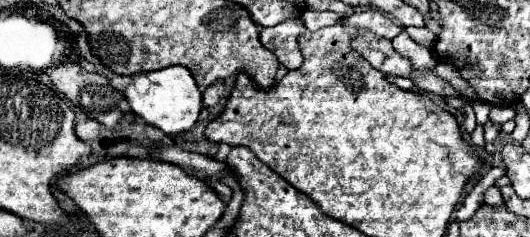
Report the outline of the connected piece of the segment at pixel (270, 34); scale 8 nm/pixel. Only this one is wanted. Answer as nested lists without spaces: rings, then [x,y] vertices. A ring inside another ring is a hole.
[[[290,17],[274,27],[264,27],[260,31],[260,41],[270,49],[278,61],[288,69],[298,69],[302,65],[302,55],[298,49],[298,37],[306,31],[302,17]]]

